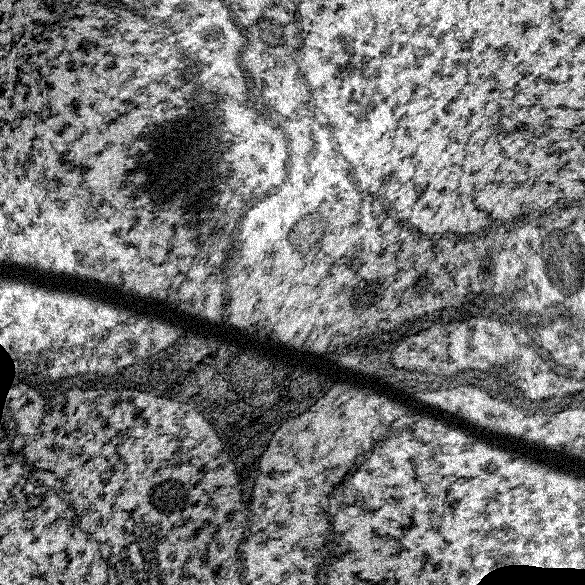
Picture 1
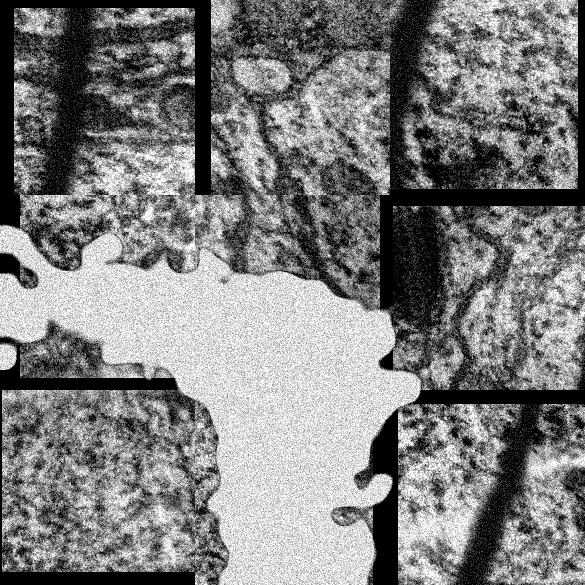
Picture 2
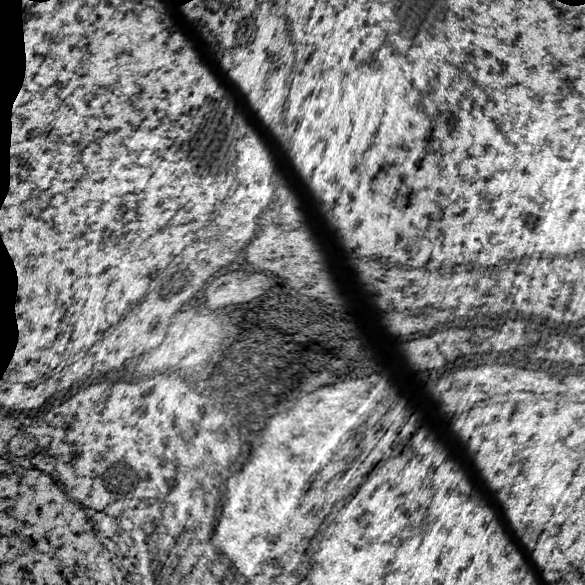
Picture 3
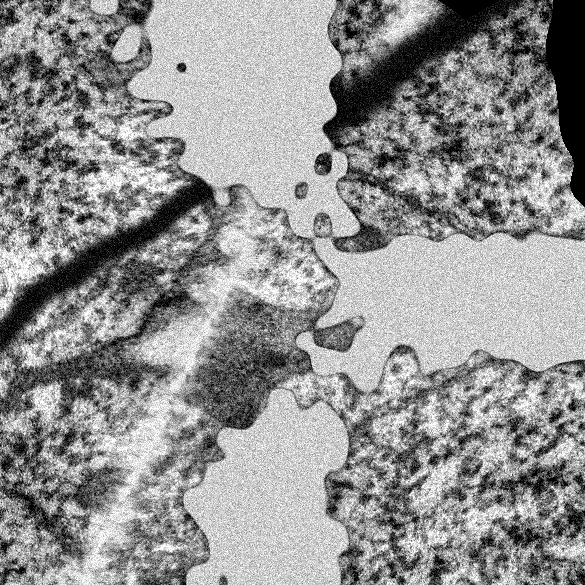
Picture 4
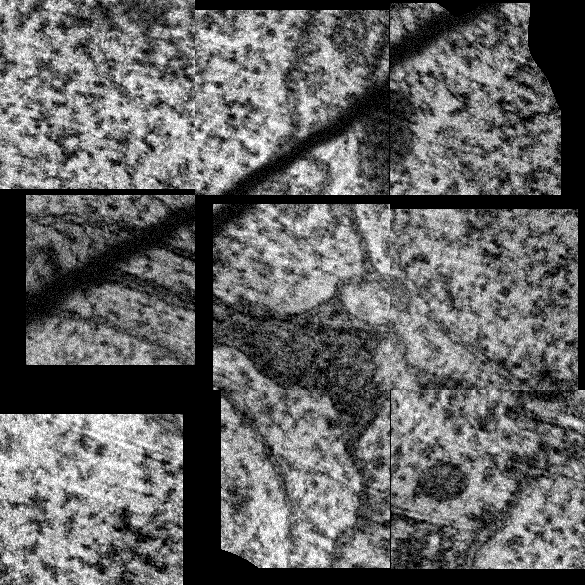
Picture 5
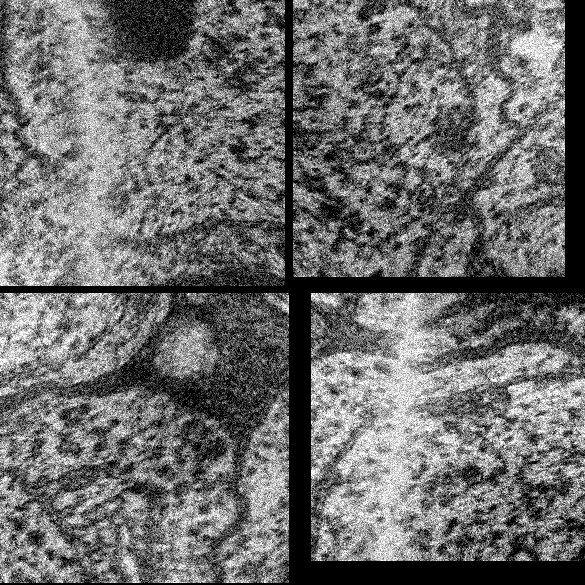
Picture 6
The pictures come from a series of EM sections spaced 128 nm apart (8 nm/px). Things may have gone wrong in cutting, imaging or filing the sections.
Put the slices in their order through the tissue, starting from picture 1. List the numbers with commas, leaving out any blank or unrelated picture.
1, 2, 5, 3, 4, 6

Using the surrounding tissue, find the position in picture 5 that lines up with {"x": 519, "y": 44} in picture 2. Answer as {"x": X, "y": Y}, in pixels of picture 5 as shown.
{"x": 54, "y": 120}

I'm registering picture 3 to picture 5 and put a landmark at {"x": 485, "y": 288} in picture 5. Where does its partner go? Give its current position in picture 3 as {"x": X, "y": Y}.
{"x": 87, "y": 287}

